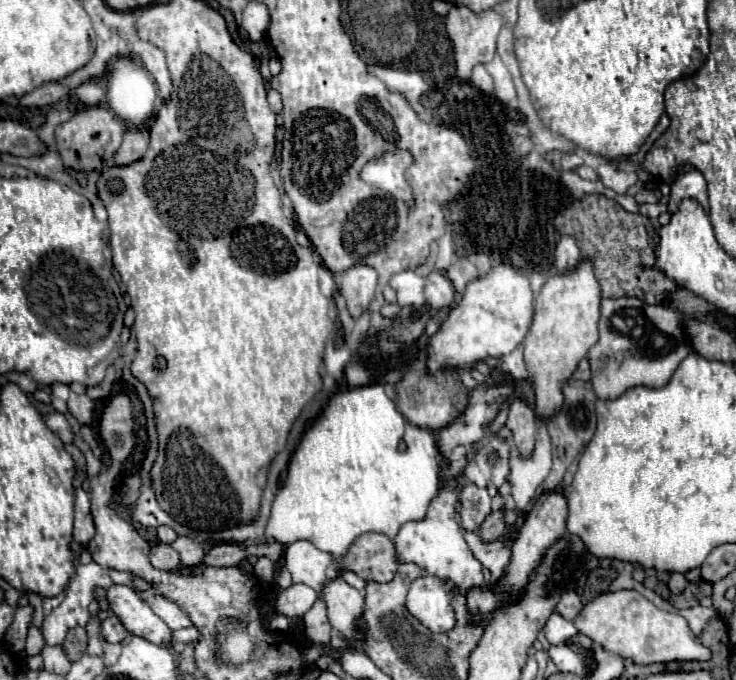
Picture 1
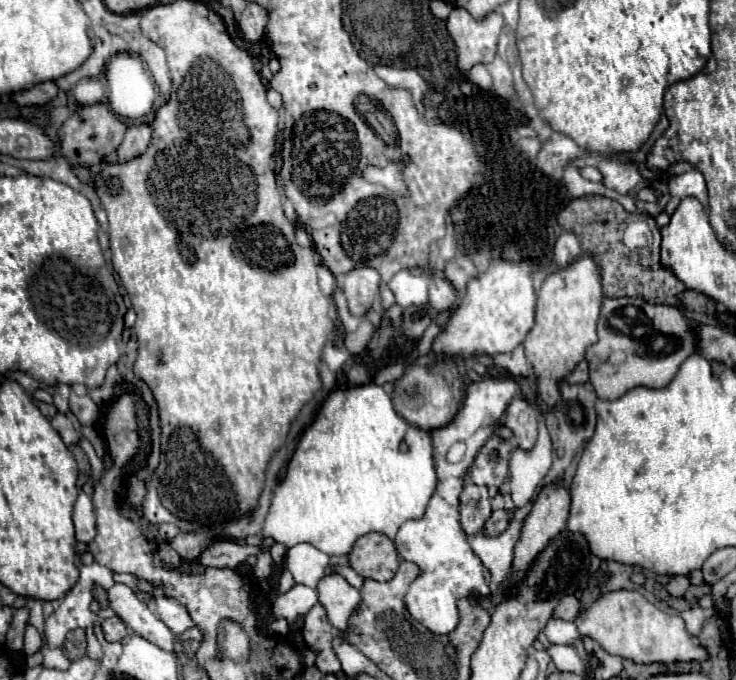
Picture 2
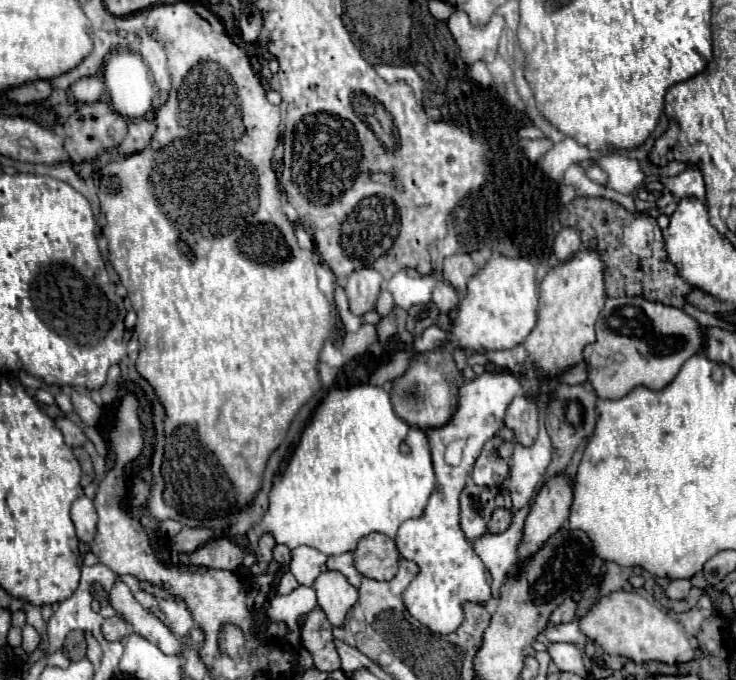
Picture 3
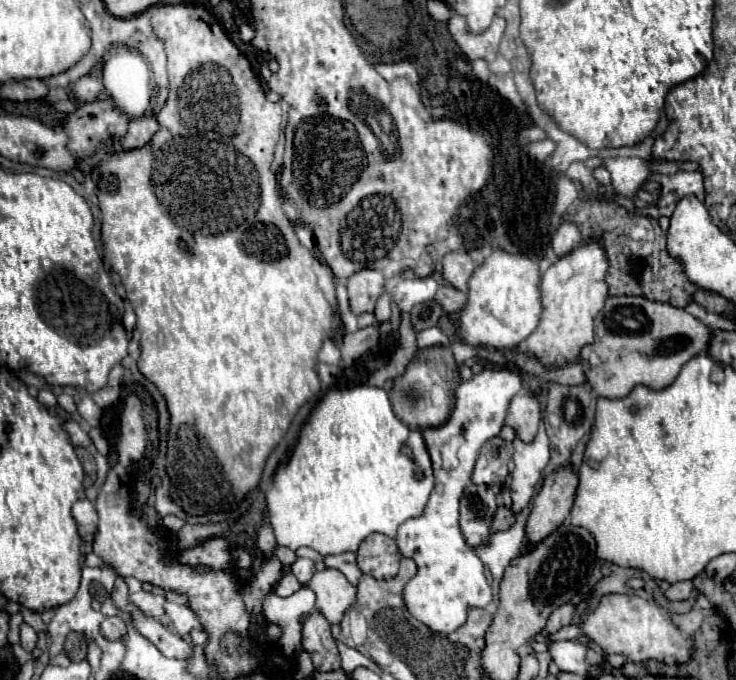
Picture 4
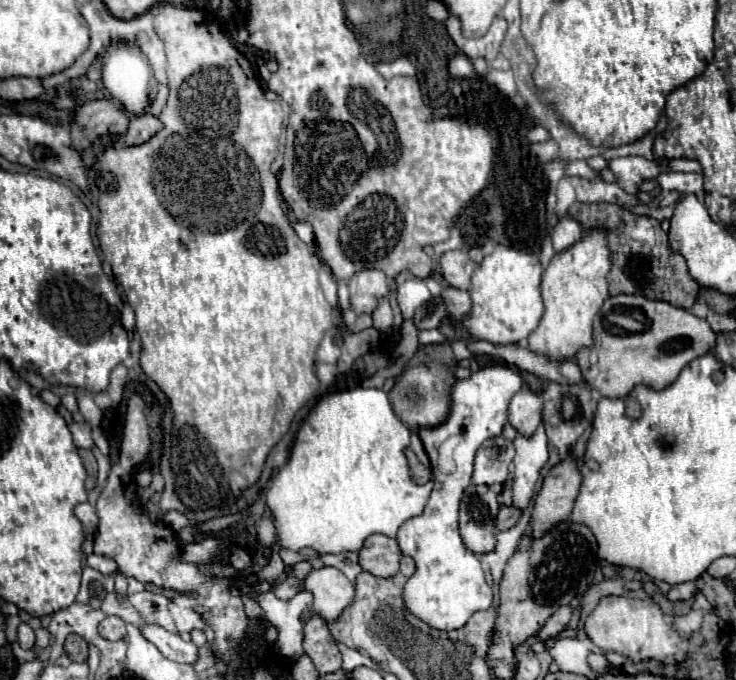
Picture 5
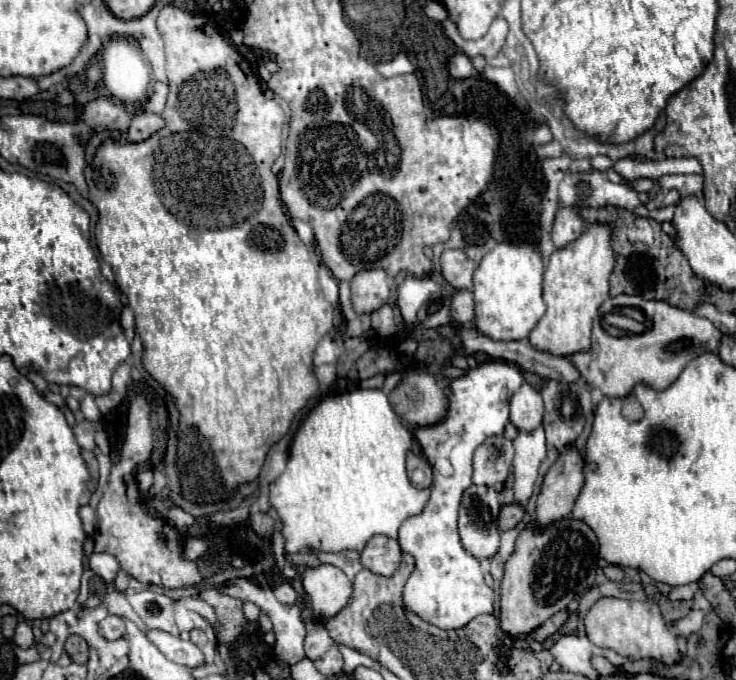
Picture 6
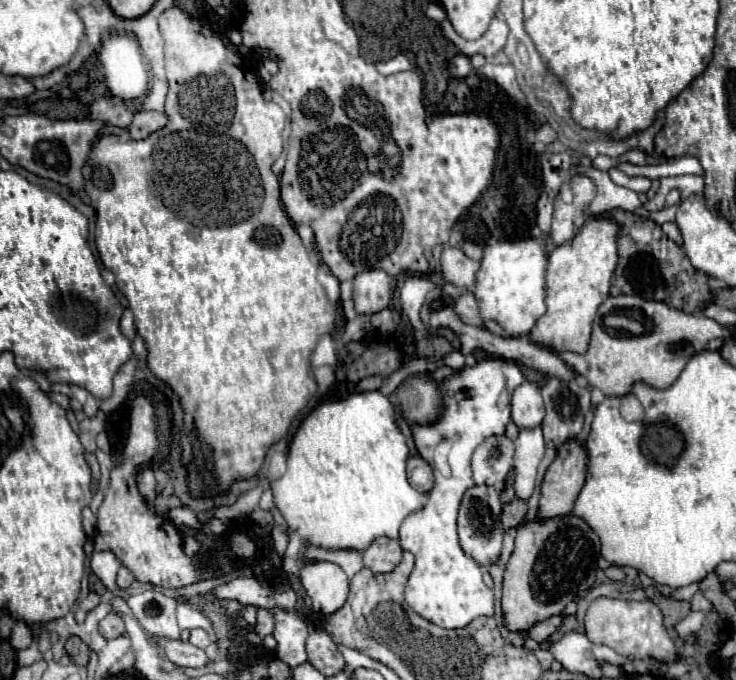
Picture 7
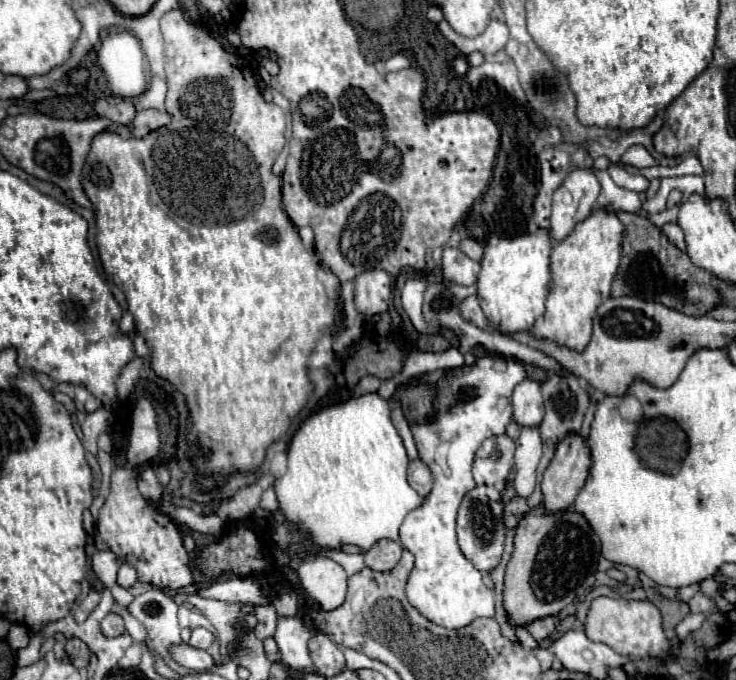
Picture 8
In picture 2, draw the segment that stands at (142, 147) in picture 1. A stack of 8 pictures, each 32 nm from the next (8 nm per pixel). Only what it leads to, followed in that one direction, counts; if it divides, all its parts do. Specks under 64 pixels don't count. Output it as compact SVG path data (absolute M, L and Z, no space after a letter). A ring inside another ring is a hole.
M130 124L126 136L118 148L118 162L128 162L146 152L152 136L152 126L148 124Z

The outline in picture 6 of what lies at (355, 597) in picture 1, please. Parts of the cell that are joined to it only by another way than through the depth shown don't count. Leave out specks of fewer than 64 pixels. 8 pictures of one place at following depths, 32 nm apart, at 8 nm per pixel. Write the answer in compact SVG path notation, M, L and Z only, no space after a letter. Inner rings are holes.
M330 564L308 568L302 576L302 584L312 600L314 614L324 620L334 618L352 596L352 582L348 576Z

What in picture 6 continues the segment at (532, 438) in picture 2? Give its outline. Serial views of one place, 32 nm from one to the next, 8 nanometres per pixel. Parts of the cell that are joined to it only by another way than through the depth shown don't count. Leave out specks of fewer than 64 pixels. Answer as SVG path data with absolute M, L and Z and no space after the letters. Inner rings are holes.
M522 384L520 390L510 398L510 422L520 432L532 432L542 424L544 404L538 390L530 384Z

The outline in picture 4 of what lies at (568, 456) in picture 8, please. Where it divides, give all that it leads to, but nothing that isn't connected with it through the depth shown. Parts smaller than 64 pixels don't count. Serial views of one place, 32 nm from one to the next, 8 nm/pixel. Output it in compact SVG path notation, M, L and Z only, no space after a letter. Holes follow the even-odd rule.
M560 468L546 476L544 486L534 498L530 516L526 520L526 546L522 552L532 550L540 540L550 536L568 516L576 498L578 476L568 468Z

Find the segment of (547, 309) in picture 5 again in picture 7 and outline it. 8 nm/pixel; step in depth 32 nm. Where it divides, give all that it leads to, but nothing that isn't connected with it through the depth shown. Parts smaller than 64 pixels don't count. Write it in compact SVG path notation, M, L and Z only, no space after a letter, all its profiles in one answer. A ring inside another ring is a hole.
M588 220L578 236L558 246L548 258L546 270L546 314L530 332L530 342L554 352L586 352L592 320L598 306L610 294L610 278L616 270L616 224L612 220Z

